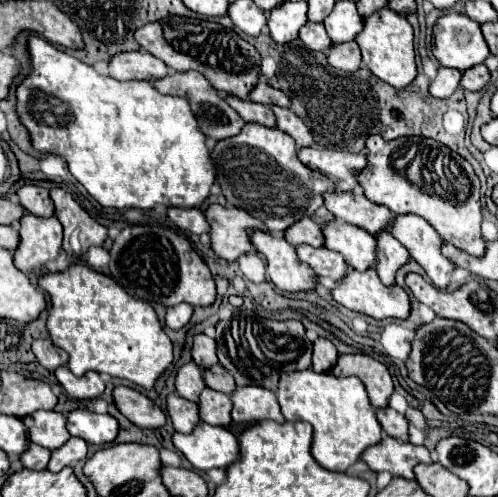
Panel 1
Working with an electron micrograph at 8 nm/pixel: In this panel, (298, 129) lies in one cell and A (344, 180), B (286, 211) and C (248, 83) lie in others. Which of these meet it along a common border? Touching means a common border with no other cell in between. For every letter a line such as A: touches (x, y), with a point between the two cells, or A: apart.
A: touches (307, 147)
B: touches (289, 135)
C: apart

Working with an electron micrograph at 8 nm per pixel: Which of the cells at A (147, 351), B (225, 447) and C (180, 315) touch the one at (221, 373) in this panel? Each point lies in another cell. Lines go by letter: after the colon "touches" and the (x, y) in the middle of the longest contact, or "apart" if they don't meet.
A: apart
B: apart
C: apart

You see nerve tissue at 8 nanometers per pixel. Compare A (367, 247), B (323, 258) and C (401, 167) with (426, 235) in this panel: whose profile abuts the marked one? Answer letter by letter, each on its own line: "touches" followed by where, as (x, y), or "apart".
A: apart
B: apart
C: touches (427, 221)

